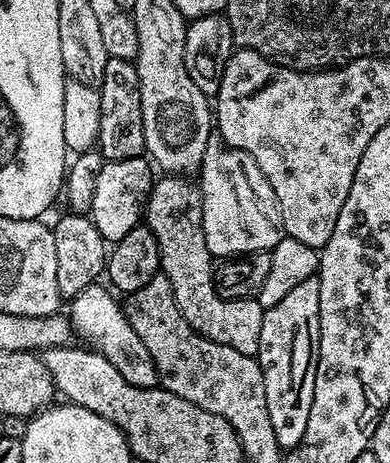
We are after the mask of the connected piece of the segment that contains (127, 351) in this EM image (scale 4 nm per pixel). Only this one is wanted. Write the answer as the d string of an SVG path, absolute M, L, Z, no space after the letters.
M83 297L78 300L79 307L75 307L69 311L71 321L71 330L76 336L79 335L84 344L92 351L99 351L109 361L109 365L113 365L113 369L117 369L117 373L121 373L121 377L125 377L125 381L129 381L129 385L137 385L138 387L157 387L159 386L159 374L153 365L153 357L149 357L149 349L145 349L145 345L141 342L141 337L137 337L137 333L133 333L133 325L129 325L129 321L125 317L120 300L115 299L87 299L91 297Z

